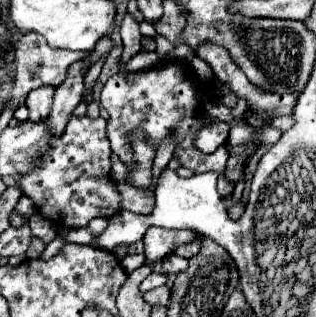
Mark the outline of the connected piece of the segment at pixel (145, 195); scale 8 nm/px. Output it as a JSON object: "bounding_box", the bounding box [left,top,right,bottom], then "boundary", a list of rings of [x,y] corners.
{"bounding_box":[117,183,155,213],"boundary":[[[117,183],[119,193],[123,195],[123,209],[133,211],[133,213],[151,213],[155,207],[155,183],[149,185],[147,189],[137,189],[125,183]]]}

